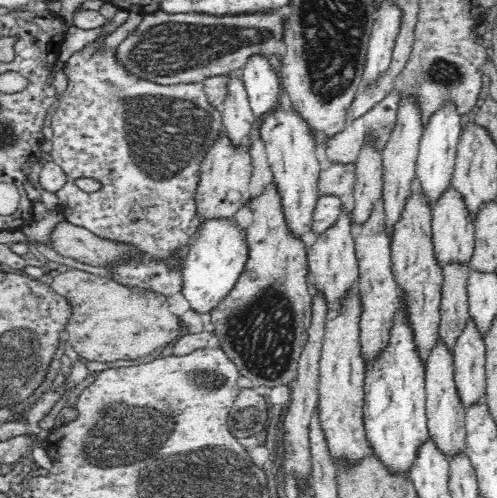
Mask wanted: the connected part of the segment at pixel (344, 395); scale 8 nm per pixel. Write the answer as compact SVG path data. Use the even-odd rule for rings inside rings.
M355 289L344 300L342 314L334 317L334 320L328 320L319 364L316 415L330 459L336 467L336 478L340 473L353 471L366 458L374 456L363 423L366 374L360 357L360 341L358 341L361 314L359 304L358 291Z

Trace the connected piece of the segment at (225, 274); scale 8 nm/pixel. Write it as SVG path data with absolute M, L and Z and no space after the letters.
M227 220L206 222L199 228L200 238L190 246L188 260L180 268L181 293L190 302L188 308L198 314L212 314L215 308L228 296L238 277L242 274L248 257L245 240L239 238L239 226Z

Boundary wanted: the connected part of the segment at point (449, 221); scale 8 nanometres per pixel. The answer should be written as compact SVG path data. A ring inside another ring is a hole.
M453 189L446 192L442 202L438 202L438 206L431 212L431 218L433 256L436 265L440 270L450 265L468 267L469 262L474 258L475 224L462 199Z

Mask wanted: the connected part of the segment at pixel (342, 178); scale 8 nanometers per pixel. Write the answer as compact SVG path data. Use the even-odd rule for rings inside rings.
M333 162L329 169L321 171L321 178L318 181L321 195L348 195L353 192L356 180L356 162Z

